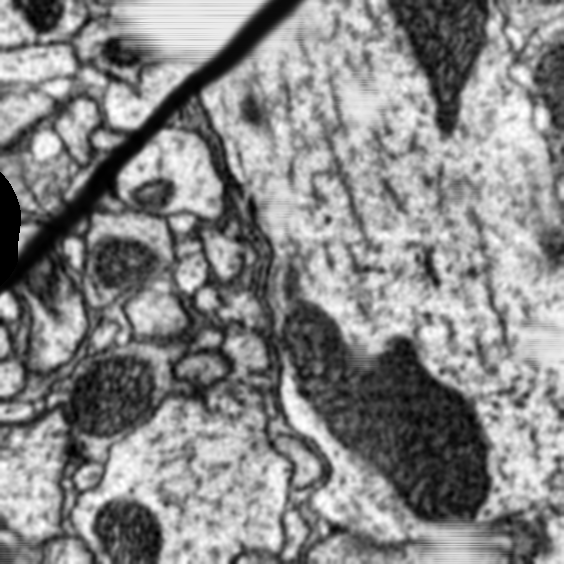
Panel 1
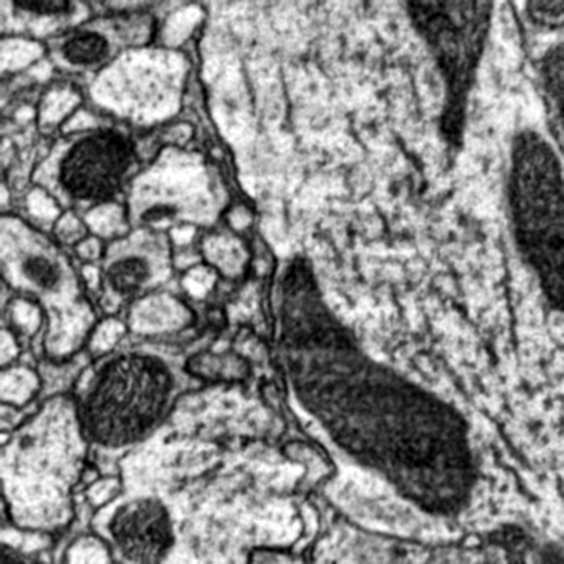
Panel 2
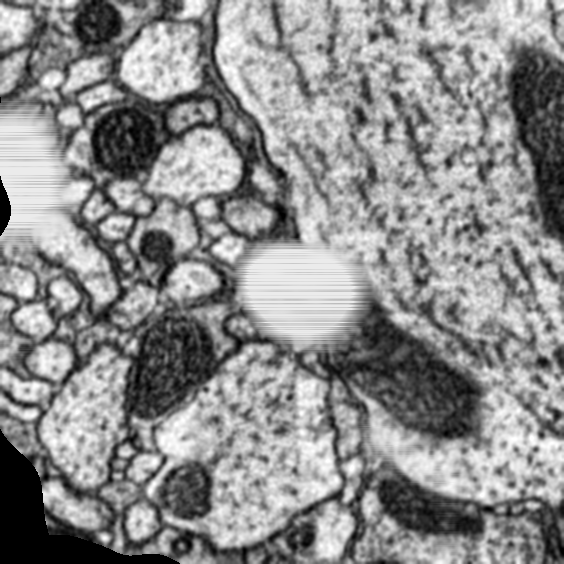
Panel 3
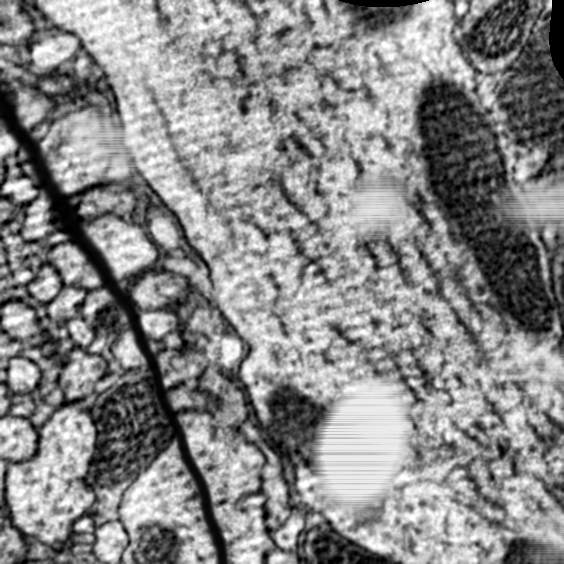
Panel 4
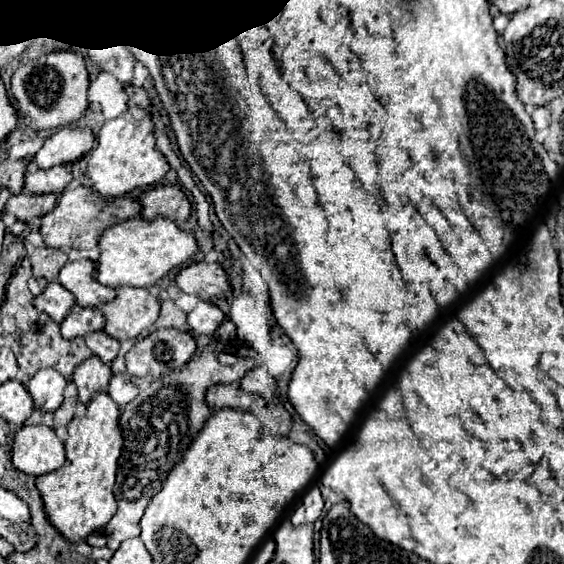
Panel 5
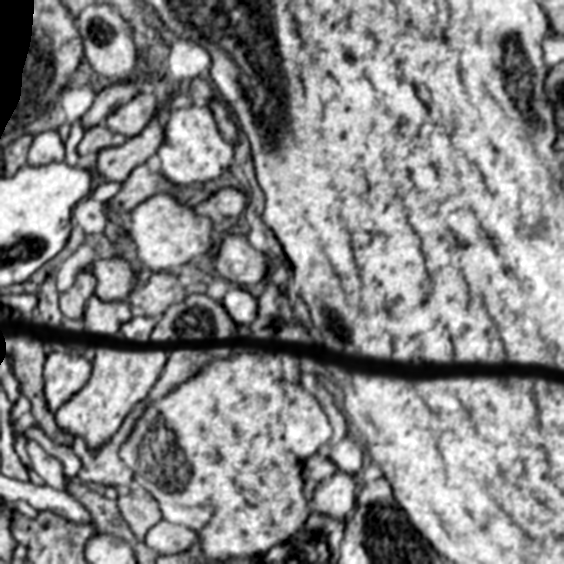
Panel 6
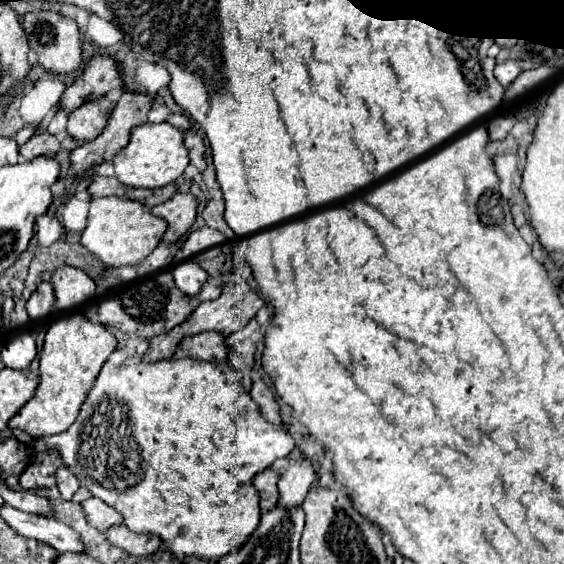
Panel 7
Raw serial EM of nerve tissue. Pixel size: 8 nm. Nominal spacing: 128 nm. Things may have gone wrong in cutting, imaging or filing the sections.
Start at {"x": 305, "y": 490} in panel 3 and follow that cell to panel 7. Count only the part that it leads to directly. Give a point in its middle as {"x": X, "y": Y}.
{"x": 174, "y": 447}

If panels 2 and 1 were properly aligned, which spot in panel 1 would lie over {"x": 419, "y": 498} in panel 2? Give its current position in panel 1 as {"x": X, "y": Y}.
{"x": 414, "y": 494}

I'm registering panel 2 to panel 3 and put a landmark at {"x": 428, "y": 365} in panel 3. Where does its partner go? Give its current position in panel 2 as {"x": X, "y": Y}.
{"x": 390, "y": 401}

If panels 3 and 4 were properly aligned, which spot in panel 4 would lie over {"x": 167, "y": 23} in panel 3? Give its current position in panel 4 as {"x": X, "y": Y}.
{"x": 77, "y": 109}

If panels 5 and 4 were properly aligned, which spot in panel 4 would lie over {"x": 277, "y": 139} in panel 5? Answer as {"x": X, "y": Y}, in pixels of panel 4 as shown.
{"x": 223, "y": 133}

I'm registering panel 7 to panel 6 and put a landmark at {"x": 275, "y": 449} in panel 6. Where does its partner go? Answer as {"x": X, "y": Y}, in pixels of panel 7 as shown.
{"x": 226, "y": 462}

